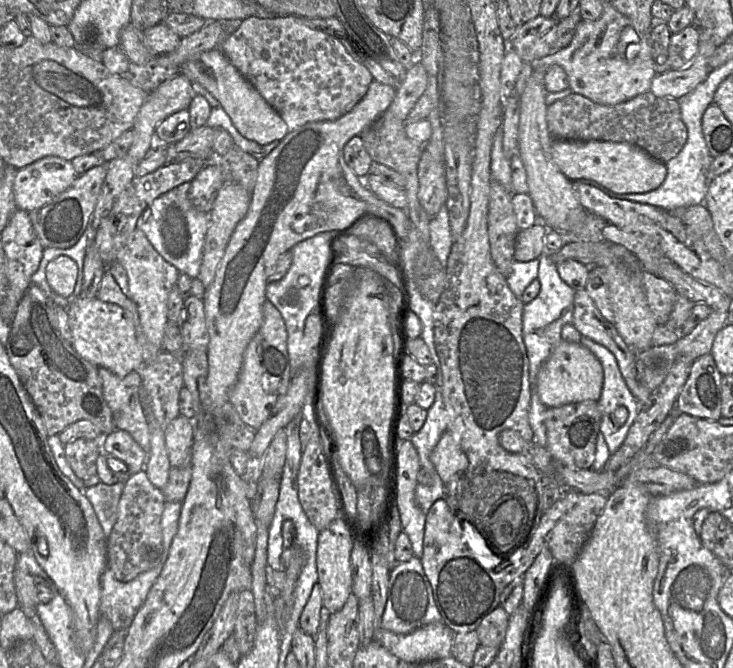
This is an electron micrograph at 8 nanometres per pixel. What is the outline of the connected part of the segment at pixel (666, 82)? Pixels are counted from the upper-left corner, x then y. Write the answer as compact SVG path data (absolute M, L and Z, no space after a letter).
M700 30L697 55L685 68L656 74L650 92L658 97L680 97L691 92L711 72L709 59L717 46L712 42L712 30Z

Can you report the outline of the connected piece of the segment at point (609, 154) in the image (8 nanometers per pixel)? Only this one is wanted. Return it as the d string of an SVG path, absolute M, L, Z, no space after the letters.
M553 140L551 155L557 167L570 180L591 179L618 194L650 192L658 188L667 175L665 163L626 142Z

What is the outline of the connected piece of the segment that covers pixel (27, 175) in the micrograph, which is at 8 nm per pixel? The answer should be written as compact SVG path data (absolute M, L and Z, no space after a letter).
M47 156L17 171L13 181L15 206L27 212L40 209L66 191L78 177L70 161Z

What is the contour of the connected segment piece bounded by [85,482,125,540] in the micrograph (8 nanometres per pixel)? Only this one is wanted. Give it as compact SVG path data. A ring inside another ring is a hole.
M100 482L85 491L85 497L93 507L106 540L117 521L118 504L124 486L125 482L117 482L113 485Z

